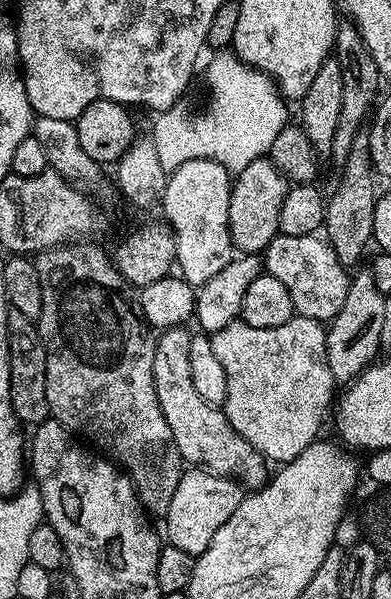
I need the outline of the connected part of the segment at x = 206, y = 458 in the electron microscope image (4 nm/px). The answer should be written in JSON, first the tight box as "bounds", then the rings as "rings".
{"bounds":[152,327,268,491],"rings":[[[179,327],[161,330],[156,337],[152,359],[156,399],[160,399],[160,411],[164,411],[168,427],[172,427],[172,439],[176,439],[176,447],[187,466],[212,475],[230,477],[246,491],[260,489],[268,480],[266,458],[234,430],[221,408],[204,403],[204,399],[200,399],[200,394],[196,392],[188,360],[192,336],[188,329]]]}

